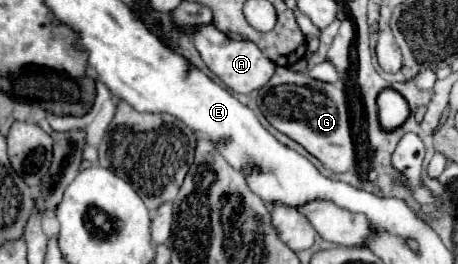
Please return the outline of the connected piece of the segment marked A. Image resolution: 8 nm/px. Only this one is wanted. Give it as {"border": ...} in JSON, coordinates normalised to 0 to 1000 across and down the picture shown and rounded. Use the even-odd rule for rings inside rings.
{"border":[[[434,95],[421,117],[421,163],[430,178],[430,193],[439,201],[448,246],[509,345],[517,352],[548,352],[570,337],[600,277],[600,239],[587,231],[557,163],[548,155],[513,155],[504,140],[496,140],[491,125],[474,117],[469,95]]]}

